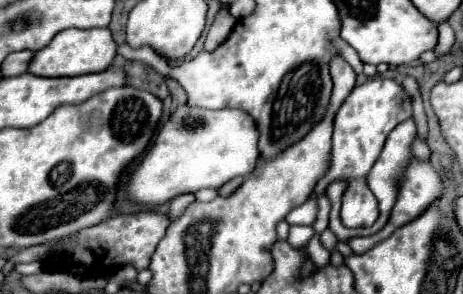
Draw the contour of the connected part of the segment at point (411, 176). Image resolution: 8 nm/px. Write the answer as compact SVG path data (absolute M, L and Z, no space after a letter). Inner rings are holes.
M412 159L410 165L408 165L408 169L406 169L406 173L404 173L404 179L400 181L398 199L396 199L396 205L394 205L394 209L392 209L392 215L390 215L388 223L386 223L376 235L370 235L370 237L354 237L354 239L348 241L348 245L350 245L351 250L355 254L368 251L368 249L374 247L376 243L380 243L380 241L384 241L386 237L390 237L392 231L396 231L398 227L402 227L402 225L406 225L408 221L414 221L416 217L420 217L420 213L424 213L424 211L426 211L434 201L438 201L440 197L442 197L442 179L440 179L440 175L436 173L436 169L434 169L430 163L426 163L426 161L422 163L422 161L418 161L418 159Z

